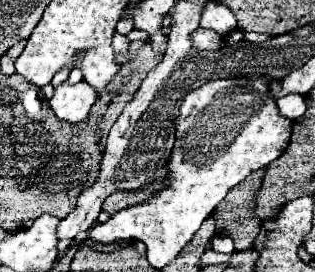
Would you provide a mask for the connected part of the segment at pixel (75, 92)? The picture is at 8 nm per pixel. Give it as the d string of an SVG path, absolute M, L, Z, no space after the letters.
M81 80L79 84L63 82L55 86L55 94L49 104L57 116L87 116L95 100L97 92Z

